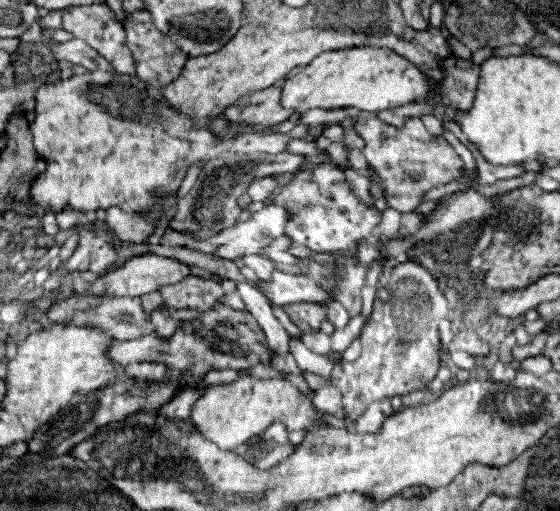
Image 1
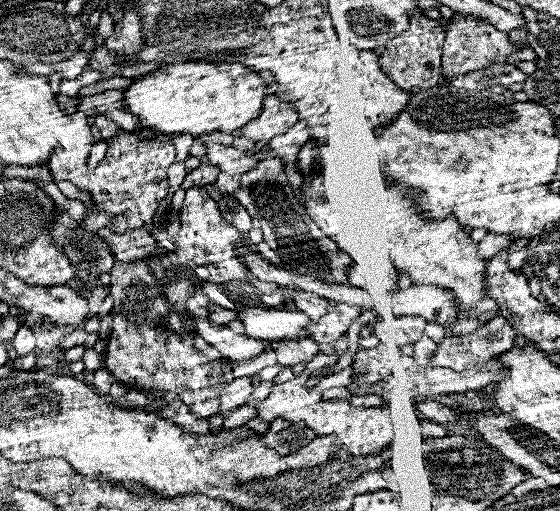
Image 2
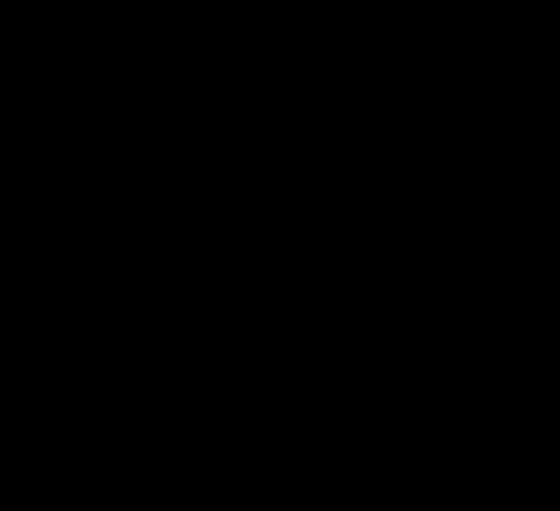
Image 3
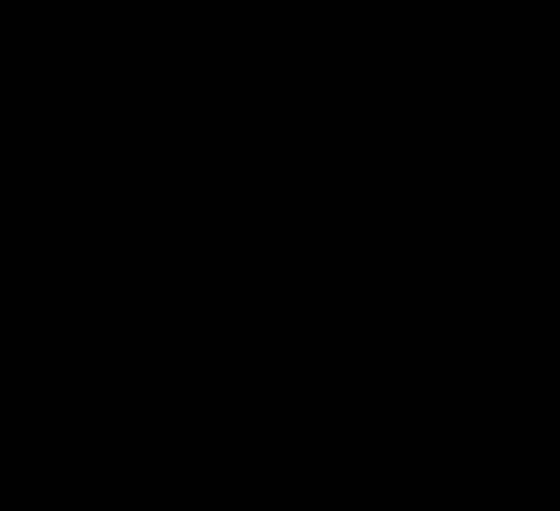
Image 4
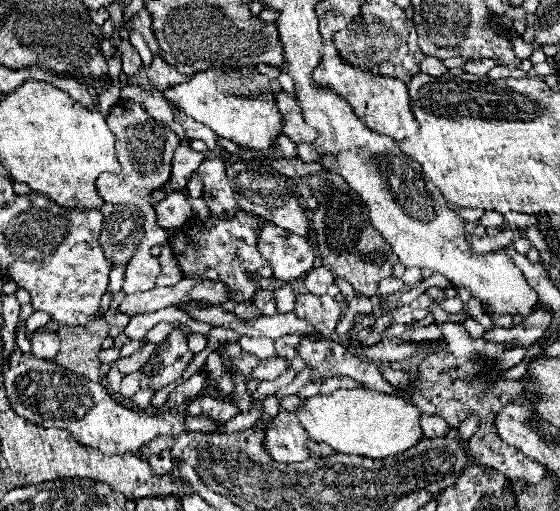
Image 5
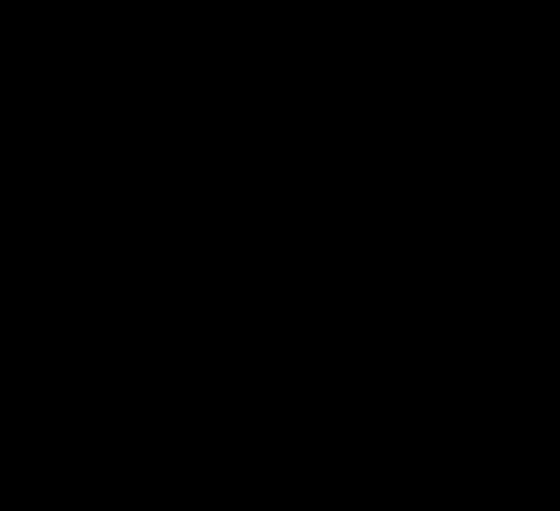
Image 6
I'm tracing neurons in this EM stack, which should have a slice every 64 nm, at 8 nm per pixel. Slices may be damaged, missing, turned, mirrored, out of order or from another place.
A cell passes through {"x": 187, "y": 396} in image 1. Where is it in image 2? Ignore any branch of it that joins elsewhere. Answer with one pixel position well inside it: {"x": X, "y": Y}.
{"x": 427, "y": 428}

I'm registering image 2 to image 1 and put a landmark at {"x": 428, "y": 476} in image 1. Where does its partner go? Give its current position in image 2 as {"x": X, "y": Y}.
{"x": 109, "y": 476}

